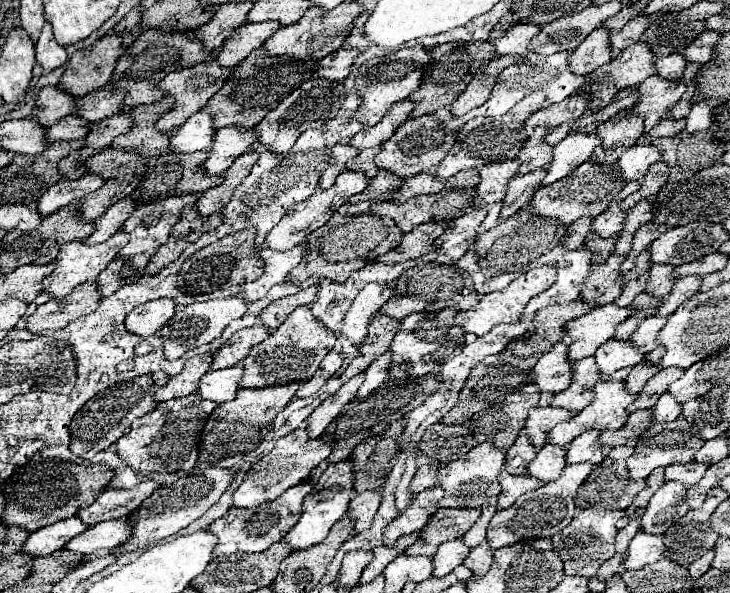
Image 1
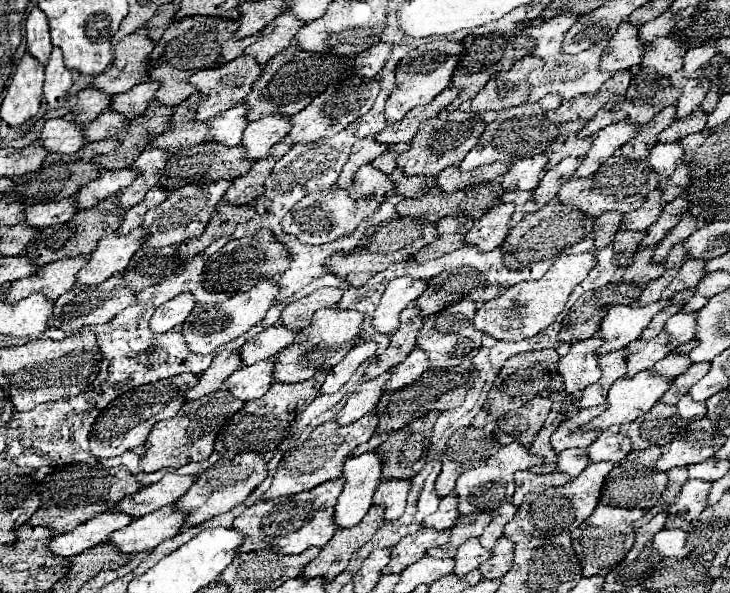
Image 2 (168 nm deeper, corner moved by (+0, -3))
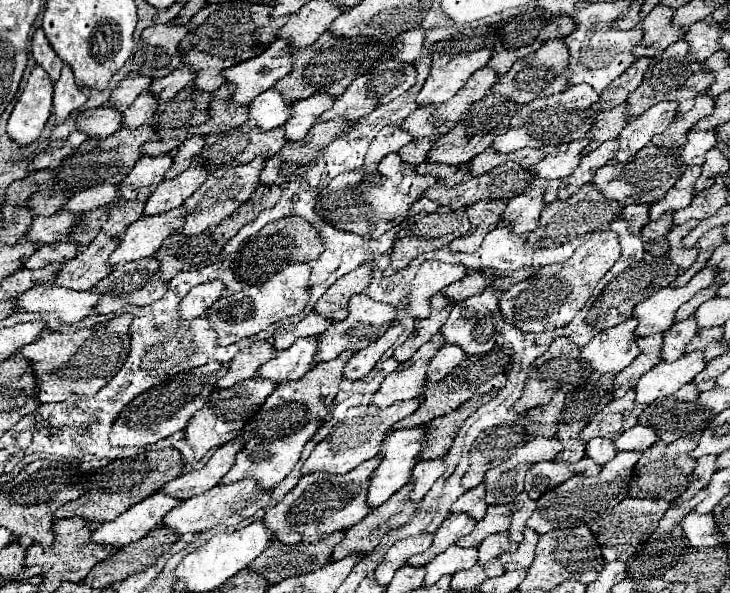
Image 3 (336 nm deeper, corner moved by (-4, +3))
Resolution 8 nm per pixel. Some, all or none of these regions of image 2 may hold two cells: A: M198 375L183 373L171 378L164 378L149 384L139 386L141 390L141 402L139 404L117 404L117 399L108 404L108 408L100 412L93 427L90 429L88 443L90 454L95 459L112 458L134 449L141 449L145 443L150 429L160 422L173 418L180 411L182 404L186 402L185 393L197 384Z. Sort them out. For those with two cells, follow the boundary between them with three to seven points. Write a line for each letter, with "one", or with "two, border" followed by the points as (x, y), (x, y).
A: one

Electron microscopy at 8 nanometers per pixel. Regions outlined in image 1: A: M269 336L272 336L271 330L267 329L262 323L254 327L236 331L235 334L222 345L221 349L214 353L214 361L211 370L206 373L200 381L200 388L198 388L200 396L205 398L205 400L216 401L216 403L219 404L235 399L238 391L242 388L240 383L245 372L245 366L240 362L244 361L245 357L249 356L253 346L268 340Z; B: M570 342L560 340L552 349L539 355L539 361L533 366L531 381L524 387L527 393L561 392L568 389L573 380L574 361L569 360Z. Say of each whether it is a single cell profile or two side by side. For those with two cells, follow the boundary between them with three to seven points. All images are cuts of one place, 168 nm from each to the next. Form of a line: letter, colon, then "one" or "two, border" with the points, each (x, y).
A: two, border (239, 362), (225, 368), (211, 369)
B: one

